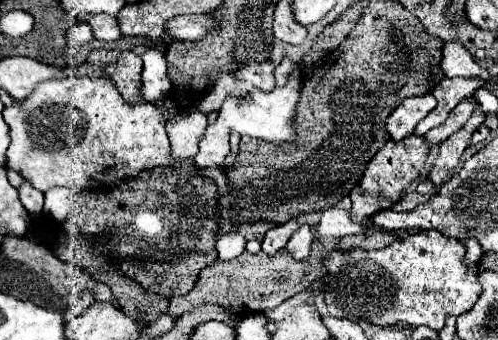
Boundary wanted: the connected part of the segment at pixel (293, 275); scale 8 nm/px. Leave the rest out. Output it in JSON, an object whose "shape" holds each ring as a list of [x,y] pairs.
{"shape":[[[366,231],[362,235],[350,235],[350,237],[324,237],[324,239],[314,239],[312,241],[312,249],[310,249],[310,257],[306,261],[298,261],[294,259],[286,249],[282,249],[278,255],[266,255],[264,251],[260,253],[248,253],[244,251],[240,257],[232,259],[232,261],[216,261],[212,267],[202,269],[198,283],[194,285],[194,289],[184,295],[184,297],[174,297],[168,303],[168,313],[174,317],[184,315],[186,311],[190,311],[192,307],[196,307],[198,303],[216,303],[216,305],[224,305],[230,307],[234,311],[254,311],[254,313],[262,313],[266,309],[278,307],[282,301],[298,295],[304,289],[310,289],[312,281],[320,279],[326,275],[326,271],[322,269],[322,255],[326,255],[326,251],[332,249],[340,249],[340,251],[350,251],[350,249],[382,249],[390,243],[394,243],[398,239],[396,233],[388,233],[388,231]]]}

